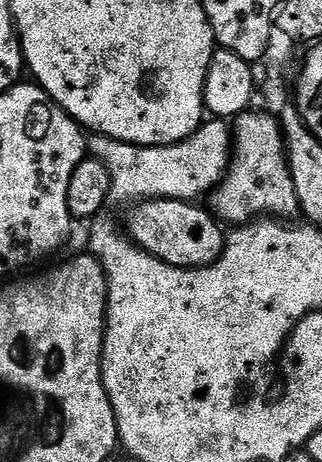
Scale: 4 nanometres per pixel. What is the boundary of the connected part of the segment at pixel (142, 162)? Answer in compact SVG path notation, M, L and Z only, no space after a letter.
M212 118L186 139L160 147L138 147L93 135L88 140L88 150L104 163L110 174L109 199L113 203L134 204L155 199L192 202L200 194L207 195L223 180L231 159L231 129L225 121Z

